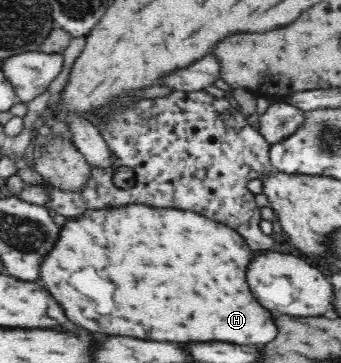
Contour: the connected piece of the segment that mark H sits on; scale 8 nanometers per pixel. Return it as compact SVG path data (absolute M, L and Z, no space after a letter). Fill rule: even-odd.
M135 204L131 207L123 207L121 211L111 211L109 215L105 215L105 211L97 211L97 215L85 215L85 219L69 221L65 225L65 231L61 233L61 243L57 243L57 251L49 255L49 267L45 267L43 281L53 291L53 295L61 299L61 305L65 307L69 321L73 321L79 327L85 327L87 331L117 335L117 337L133 337L143 341L175 341L175 343L221 341L221 343L237 343L237 345L265 345L277 337L277 323L271 311L265 309L249 289L247 269L253 257L255 253L251 251L243 235L215 219L189 210L160 209Z

